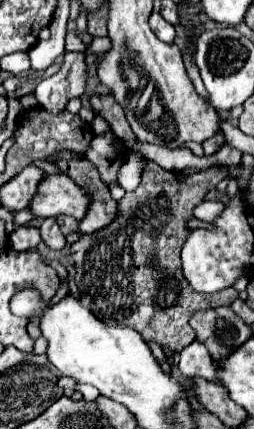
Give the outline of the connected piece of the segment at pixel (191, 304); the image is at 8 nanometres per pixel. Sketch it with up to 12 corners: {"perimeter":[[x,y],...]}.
{"perimeter":[[148,161],[122,215],[70,253],[80,303],[182,351],[196,309],[186,221],[226,169]]}

